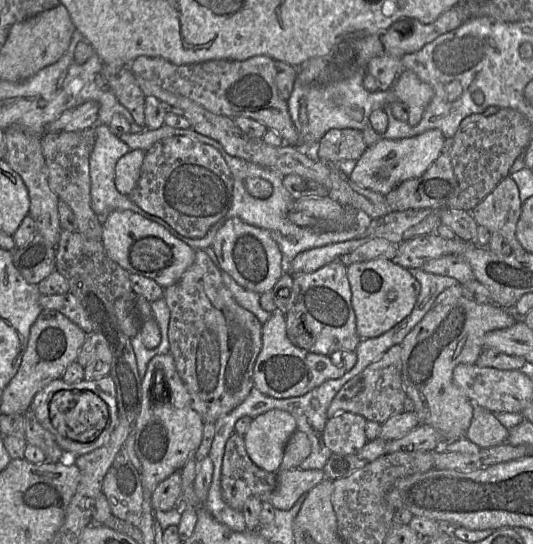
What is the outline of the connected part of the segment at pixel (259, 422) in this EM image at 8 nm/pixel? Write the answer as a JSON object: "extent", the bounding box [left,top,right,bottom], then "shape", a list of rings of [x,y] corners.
{"extent":[244,409,296,473],"shape":[[[272,409],[253,418],[244,434],[250,459],[265,471],[277,473],[285,446],[296,430],[295,418],[284,410]]]}

